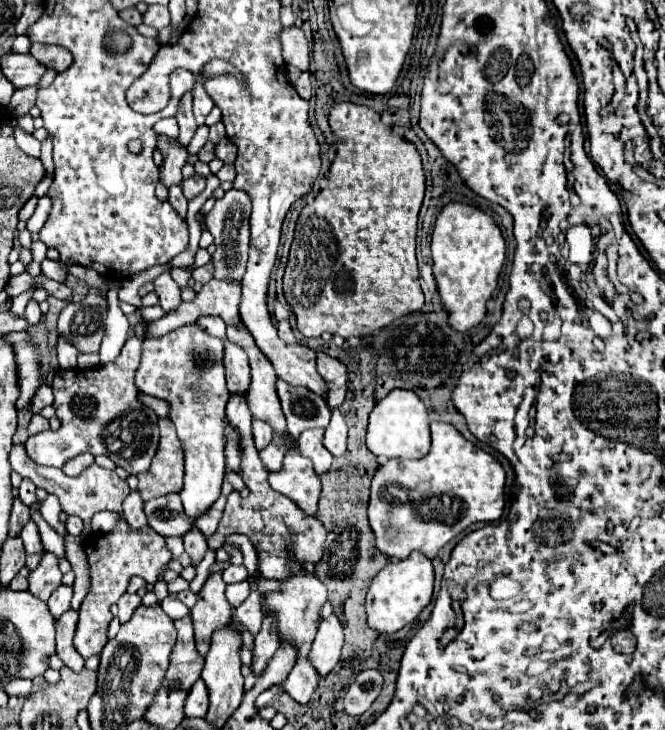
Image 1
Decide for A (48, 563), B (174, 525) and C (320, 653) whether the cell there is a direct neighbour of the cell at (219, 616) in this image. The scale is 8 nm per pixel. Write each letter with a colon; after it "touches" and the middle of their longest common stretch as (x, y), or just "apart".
A: apart
B: apart
C: apart

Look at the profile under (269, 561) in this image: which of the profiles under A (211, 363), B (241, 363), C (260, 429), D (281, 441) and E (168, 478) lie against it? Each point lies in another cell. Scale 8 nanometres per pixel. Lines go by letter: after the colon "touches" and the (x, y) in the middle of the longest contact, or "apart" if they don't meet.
A: touches (225, 408)
B: touches (238, 393)
C: touches (253, 436)
D: touches (262, 461)
E: apart

